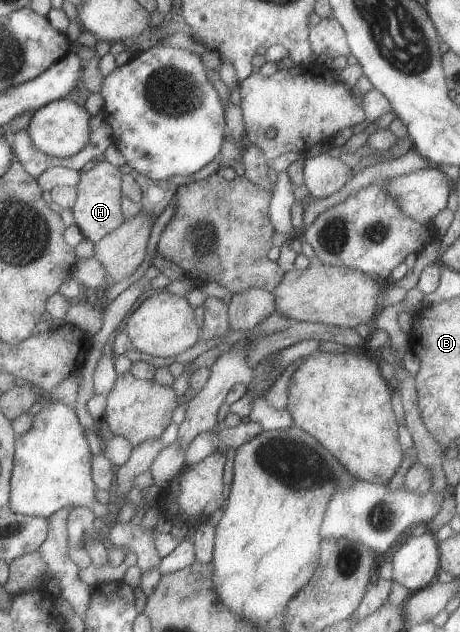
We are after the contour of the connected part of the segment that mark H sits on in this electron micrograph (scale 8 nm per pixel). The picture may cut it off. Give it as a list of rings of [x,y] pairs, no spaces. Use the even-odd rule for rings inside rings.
[[[109,161],[98,162],[92,170],[84,172],[77,187],[80,196],[73,208],[75,218],[86,237],[96,245],[128,220],[123,207],[126,196],[123,171]]]

